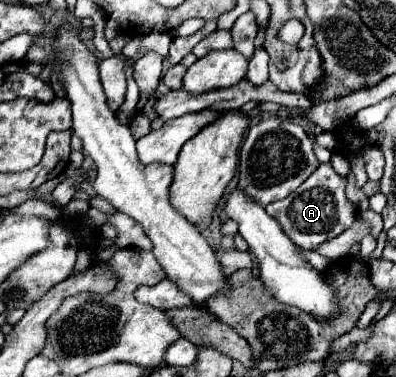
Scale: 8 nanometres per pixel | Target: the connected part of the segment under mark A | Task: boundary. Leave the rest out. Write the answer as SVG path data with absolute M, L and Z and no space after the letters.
M321 163L305 181L305 185L297 189L297 193L291 193L273 205L267 205L265 211L279 221L279 225L297 247L305 251L317 251L319 245L349 229L357 217L357 207L345 197L345 183L347 181L339 177L329 163Z

